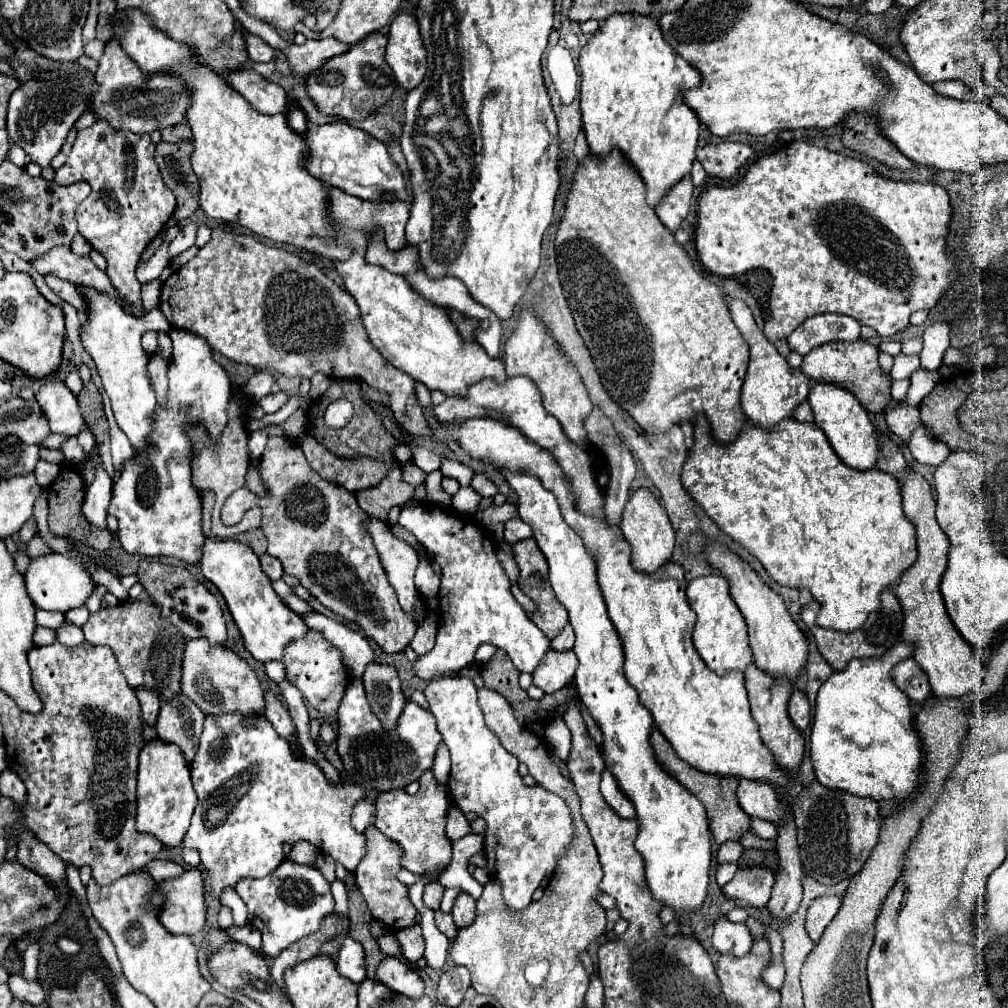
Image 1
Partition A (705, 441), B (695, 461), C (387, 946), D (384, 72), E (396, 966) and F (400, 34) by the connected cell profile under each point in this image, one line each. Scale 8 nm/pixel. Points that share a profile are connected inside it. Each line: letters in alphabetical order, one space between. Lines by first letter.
A B
C
D
E
F

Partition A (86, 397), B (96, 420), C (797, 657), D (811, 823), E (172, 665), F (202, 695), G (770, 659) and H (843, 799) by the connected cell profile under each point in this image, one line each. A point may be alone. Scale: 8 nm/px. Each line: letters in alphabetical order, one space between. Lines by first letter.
A B
C G
D H
E
F

